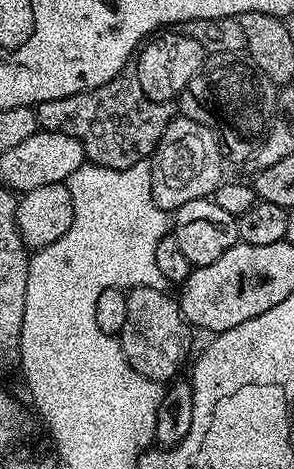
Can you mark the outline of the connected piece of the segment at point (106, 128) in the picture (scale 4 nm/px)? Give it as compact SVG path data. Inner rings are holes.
M126 68L107 84L75 96L47 100L36 106L37 125L42 130L63 132L83 144L86 159L103 168L131 168L152 159L153 149L175 117L173 102L154 102L143 92L136 69Z

